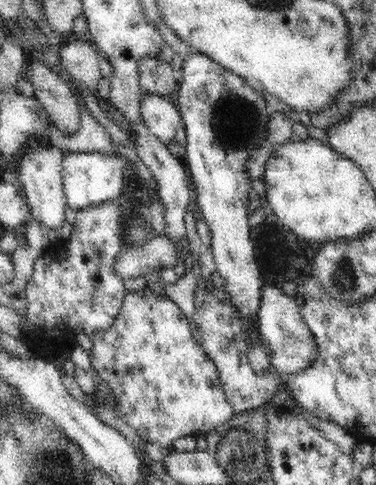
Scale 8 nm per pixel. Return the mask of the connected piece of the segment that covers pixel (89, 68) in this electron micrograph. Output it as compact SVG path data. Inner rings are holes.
M73 37L63 45L59 57L67 78L71 82L85 83L96 94L98 81L103 77L100 52L90 42Z

